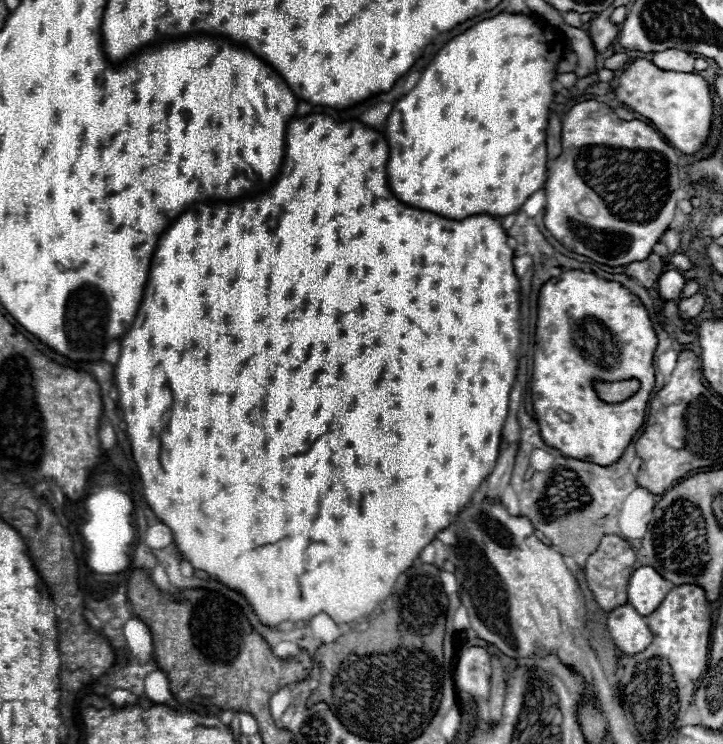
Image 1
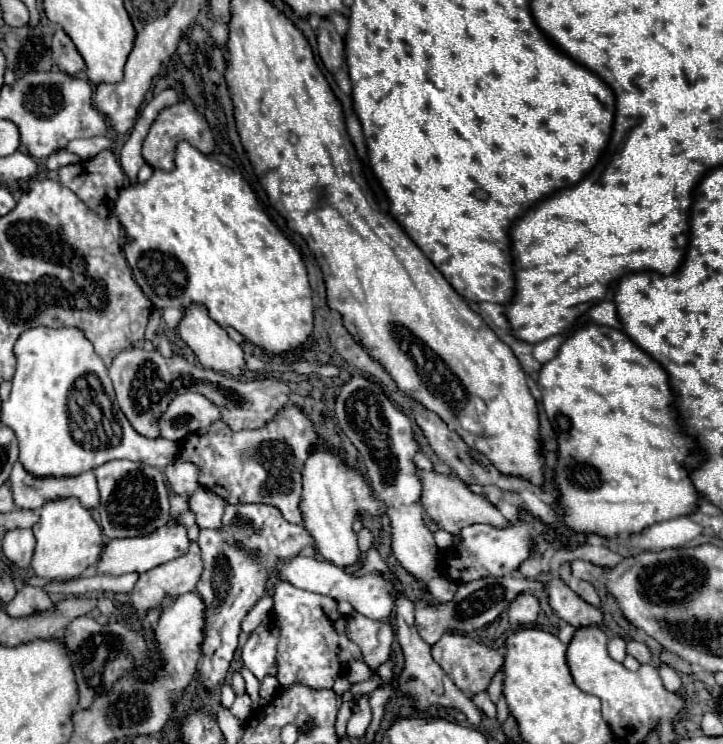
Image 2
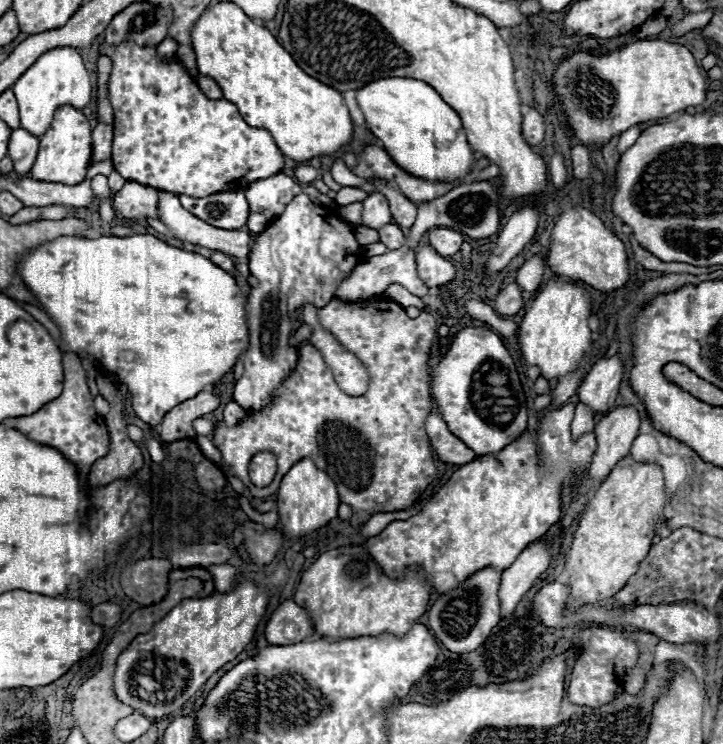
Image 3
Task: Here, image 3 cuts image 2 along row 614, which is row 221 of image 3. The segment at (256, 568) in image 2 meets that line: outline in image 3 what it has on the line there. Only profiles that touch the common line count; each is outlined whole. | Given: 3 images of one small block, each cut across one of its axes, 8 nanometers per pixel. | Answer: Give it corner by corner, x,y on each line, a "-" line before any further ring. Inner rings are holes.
216,192
206,198
180,194
180,202
188,212
218,228
242,228
250,214
244,192

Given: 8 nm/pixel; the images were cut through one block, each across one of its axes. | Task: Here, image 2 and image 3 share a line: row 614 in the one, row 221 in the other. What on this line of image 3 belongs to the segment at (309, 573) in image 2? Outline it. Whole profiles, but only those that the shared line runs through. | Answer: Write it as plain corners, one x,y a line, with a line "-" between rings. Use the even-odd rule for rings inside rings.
372,192
364,200
364,210
362,210
362,226
368,228
382,228
382,224
388,224
392,220
390,216
390,206
388,198
382,192

